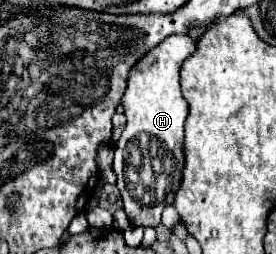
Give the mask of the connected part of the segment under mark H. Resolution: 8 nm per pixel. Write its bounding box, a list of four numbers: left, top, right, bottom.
[113,35,197,225]

